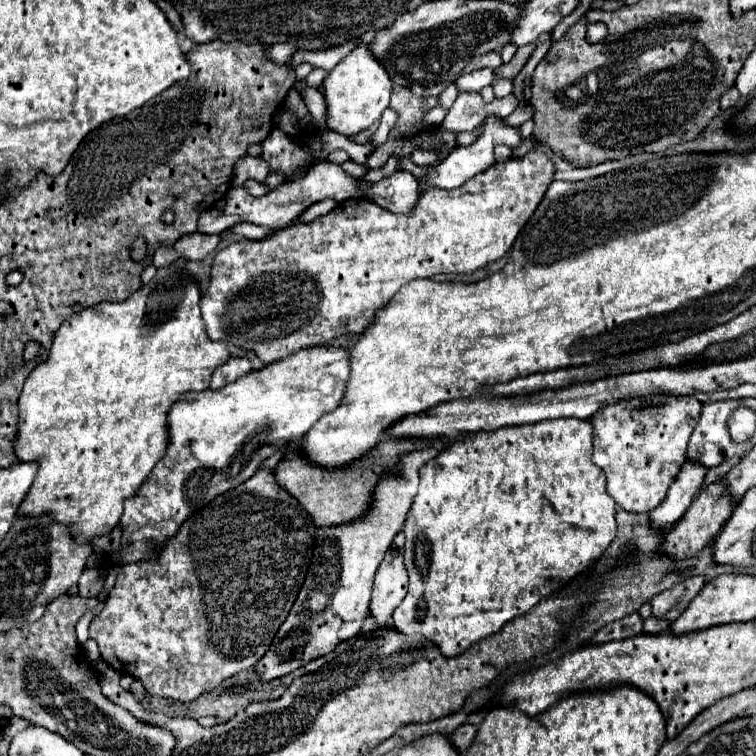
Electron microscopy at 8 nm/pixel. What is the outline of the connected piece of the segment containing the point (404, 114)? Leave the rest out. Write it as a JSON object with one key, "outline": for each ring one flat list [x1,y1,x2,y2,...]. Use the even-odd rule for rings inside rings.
{"outline":[[395,86,393,88,393,96,391,96,389,108,397,112,397,122,391,128,387,142,383,146,379,146,367,158,367,166,369,168,373,168,373,170,375,168,383,168,387,164,389,156,397,156,399,158,397,170,409,170,409,172,413,172,413,176,417,178,417,182,421,182,421,176,425,176,425,172,429,172,429,168,433,168,433,166,419,166,419,164,415,164,411,160,411,152,413,150,435,150,435,152,441,154,441,160,443,160,453,148,457,148,457,134,455,132,443,132,439,126,427,126,425,124,427,108,423,106,423,102,425,102,425,98,413,94,409,88,403,88,403,86]]}

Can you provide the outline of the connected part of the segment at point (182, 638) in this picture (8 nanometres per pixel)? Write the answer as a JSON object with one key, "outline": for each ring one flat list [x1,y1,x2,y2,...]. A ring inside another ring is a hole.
{"outline":[[259,468,247,482,239,484,237,488,229,490,227,494,217,496,217,500,213,500,201,512,189,516,185,520,185,524,181,526,181,530,177,532,177,536,165,544,165,550,163,548,159,550,161,556,157,556,155,560,149,560,149,562,125,564,121,568,121,572,117,574,117,582,115,582,111,594,107,596,101,612,97,612,97,616,91,620,89,636,97,642,101,658,113,670,141,680,145,690,151,696,161,696,161,698,171,698,171,700,181,700,181,702,195,700,201,694,217,688,227,678,239,674,241,670,249,670,269,650,273,636,277,634,279,626,285,622,285,618,299,594,299,588,305,580,309,560,313,556,313,536,315,536,315,524,313,524,311,516,307,516,305,508,301,508,299,502,289,492,285,492,285,488,281,488,281,484,277,484,275,470]]}

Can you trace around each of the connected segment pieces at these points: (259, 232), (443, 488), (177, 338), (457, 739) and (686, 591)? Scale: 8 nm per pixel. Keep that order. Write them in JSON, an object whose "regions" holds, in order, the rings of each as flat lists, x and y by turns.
{"regions":[[[235,224,233,228,229,228,229,232,245,236,249,240,263,240,263,238,269,238,271,234,275,234,277,230,269,230,269,228,261,228,261,226,253,226,253,224]],[[577,418,537,422,529,426,509,426,493,432,473,432,473,434,465,434,461,440,453,442,449,448,439,452,435,464,431,464,429,460,419,470,421,476,419,492,413,500,413,506,403,526,403,534,407,538,405,568,409,572,409,590,403,602,393,612,393,626,397,628,397,632,421,634,425,636,425,640,439,646,443,656,457,656,469,646,473,646,475,642,499,632,509,620,527,614,535,604,539,604,541,598,551,596,555,590,571,582,577,574,591,568,601,558,601,554,609,548,609,544,617,536,617,522,615,522,617,504,605,490,605,474,591,460,593,454,591,432,593,432,591,422,577,420]],[[165,266,159,268,155,278,145,284,141,290,137,290,133,296,129,296,129,300,125,302,99,302,91,308,85,308,79,314,69,316,61,328,55,334,51,352,47,356,45,362,41,362,37,368,33,368,33,372,29,374,29,378,25,380,23,392,19,396,19,426,17,426,17,436,13,442,15,448,15,456,19,462,37,462,39,470,37,476,25,496,25,500,21,502,21,508,17,512,17,516,41,516,41,514,51,514,53,518,57,518,61,524,65,524,71,530,73,540,77,538,77,544,83,542,91,542,99,536,109,534,117,524,119,518,123,514,123,500,131,498,139,486,143,484,143,480,149,476,149,472,153,470,153,466,165,456,165,444,167,444,167,412,169,406,173,406,181,394,185,392,201,392,209,388,211,382,211,374,217,366,223,366,229,360,229,352,227,346,223,342,213,342,209,340,207,332,205,332,205,324,201,318,201,310,199,310,199,288,195,282,191,282,189,278,181,278,181,270,173,268,173,266]],[[463,724,453,732,453,742,455,742,455,748,459,750,459,754,465,754,465,750,473,742,475,734,477,734,477,728,473,724]],[[693,576,687,578,679,584,675,584,671,590,665,590,661,594,657,594,651,600,651,612,655,618,673,622,681,616,681,612,689,606,689,602,697,596,697,592,703,588,705,578,703,576]]]}

